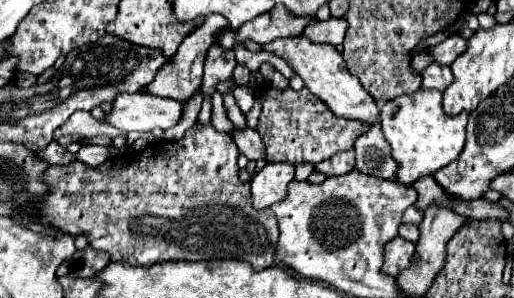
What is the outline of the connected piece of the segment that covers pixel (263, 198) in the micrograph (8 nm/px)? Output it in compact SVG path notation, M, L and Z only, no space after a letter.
M276 162L266 164L260 172L256 172L250 180L252 184L252 206L256 210L268 208L286 198L286 186L294 178L294 166Z

